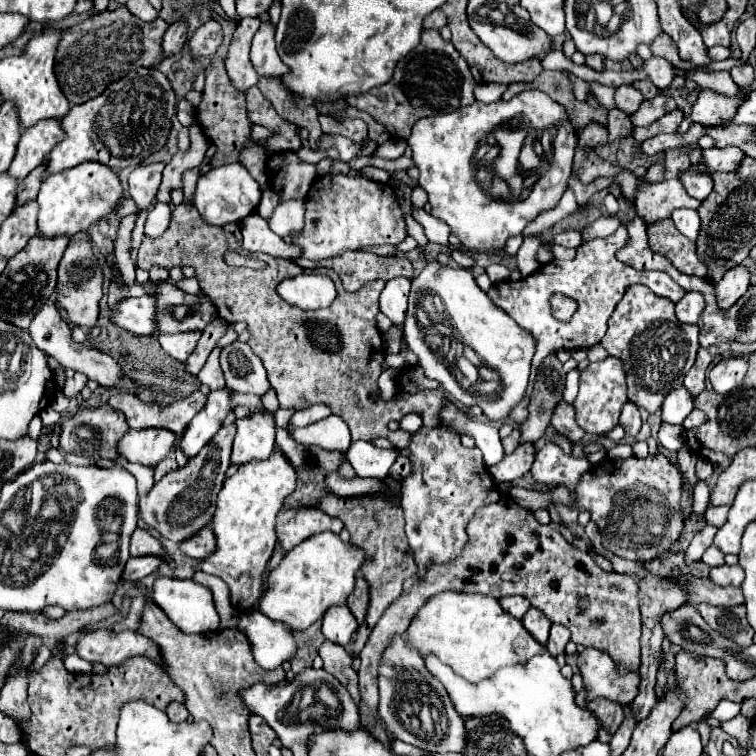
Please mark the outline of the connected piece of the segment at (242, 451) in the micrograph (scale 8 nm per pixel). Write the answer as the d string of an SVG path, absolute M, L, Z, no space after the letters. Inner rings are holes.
M262 410L240 418L236 424L236 438L232 450L232 464L246 464L250 460L264 460L274 450L276 420L274 412Z

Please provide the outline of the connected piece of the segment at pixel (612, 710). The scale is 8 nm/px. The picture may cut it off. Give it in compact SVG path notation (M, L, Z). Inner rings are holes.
M582 688L578 692L578 704L582 704L584 708L590 706L592 712L598 712L598 720L602 720L602 732L598 734L598 740L610 740L614 736L614 732L618 730L618 726L624 720L624 712L622 706L618 702L612 702L608 698L596 698L596 700L586 700L586 688Z

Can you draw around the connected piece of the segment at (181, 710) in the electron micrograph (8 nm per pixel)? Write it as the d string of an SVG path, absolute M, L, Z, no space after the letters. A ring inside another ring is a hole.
M170 702L168 708L166 708L166 714L168 714L168 718L174 720L174 722L184 722L184 720L190 718L188 708L186 708L184 704L180 704L180 702Z

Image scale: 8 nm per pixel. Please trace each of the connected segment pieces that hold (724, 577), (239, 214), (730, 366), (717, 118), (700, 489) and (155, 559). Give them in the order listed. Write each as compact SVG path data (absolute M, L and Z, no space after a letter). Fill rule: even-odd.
M714 566L710 568L710 576L708 576L714 584L718 586L740 586L744 580L744 570L740 566Z
M224 164L220 168L212 168L206 174L200 174L196 192L194 192L194 206L198 208L200 216L214 226L224 226L228 222L240 222L248 214L254 212L254 208L260 202L260 188L256 180L250 176L250 172L242 164Z
M743 358L721 360L709 372L709 380L718 394L728 394L742 384L748 370L748 361Z
M702 90L692 108L692 120L702 124L712 124L712 126L724 124L736 114L736 108L740 104L742 100L734 100L730 96L724 96L712 90Z
M700 480L696 486L694 486L694 516L702 516L704 510L706 510L706 498L710 496L710 490L708 490L708 484L704 480Z
M142 556L142 558L130 558L126 568L124 568L124 574L122 574L122 580L142 580L144 576L150 576L154 572L158 572L162 564L162 558L160 556Z

